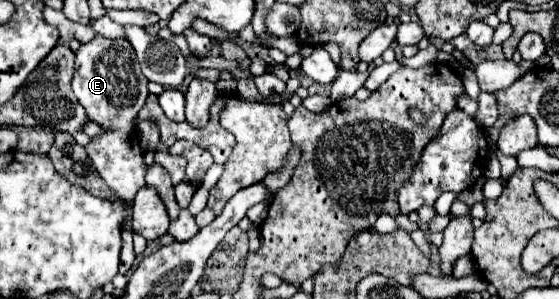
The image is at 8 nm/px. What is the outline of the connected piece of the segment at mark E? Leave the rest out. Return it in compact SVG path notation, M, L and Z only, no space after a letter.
M100 34L94 40L80 44L76 52L76 72L72 78L72 90L78 102L84 106L88 118L104 128L108 134L92 138L86 146L96 170L106 184L126 202L132 202L136 192L144 186L146 164L140 150L140 140L134 126L134 116L142 110L148 96L148 80L138 68L134 48L124 38L104 38Z

